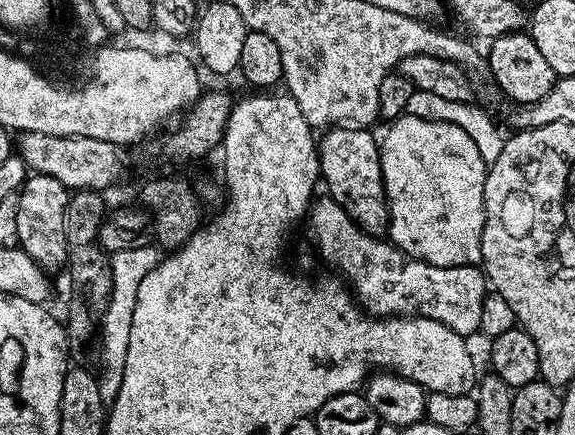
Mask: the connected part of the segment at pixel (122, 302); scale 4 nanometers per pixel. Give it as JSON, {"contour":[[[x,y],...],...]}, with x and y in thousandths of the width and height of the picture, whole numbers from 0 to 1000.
{"contour":[[[235,559],[216,577],[190,584],[195,655],[191,692],[177,717],[174,740],[177,851],[169,851],[167,857],[174,908],[179,924],[184,926],[198,924],[209,899],[209,880],[216,871],[216,825],[223,825],[223,761],[230,761],[230,715],[237,706],[237,669],[243,669],[243,641],[250,641],[250,632],[257,632],[257,623],[270,618],[278,598],[277,575],[266,561],[263,561],[264,566],[247,561]]]}

